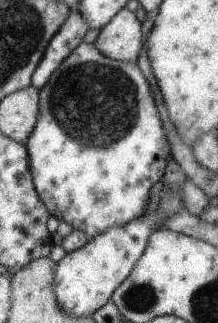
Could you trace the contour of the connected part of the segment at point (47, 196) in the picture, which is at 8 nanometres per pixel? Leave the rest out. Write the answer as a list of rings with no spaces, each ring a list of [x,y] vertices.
[[[82,41],[52,72],[39,90],[39,99],[38,122],[25,145],[36,194],[51,216],[85,232],[89,238],[142,216],[149,203],[149,190],[163,180],[171,152],[153,92],[138,65],[112,60],[94,43]]]

